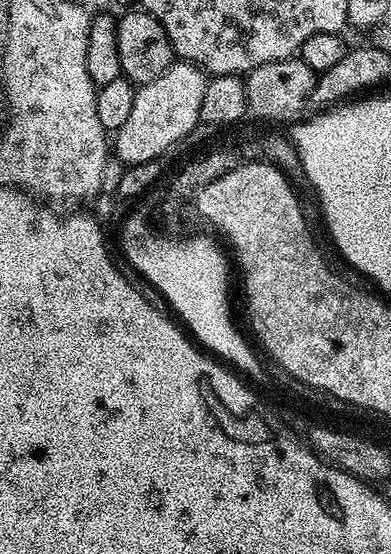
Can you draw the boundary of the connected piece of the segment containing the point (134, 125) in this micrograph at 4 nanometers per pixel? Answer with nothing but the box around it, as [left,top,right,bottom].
[115,59,209,166]

